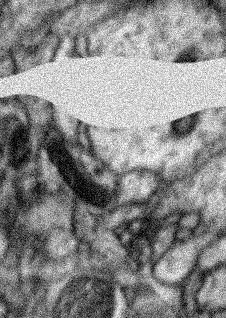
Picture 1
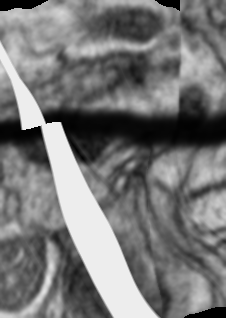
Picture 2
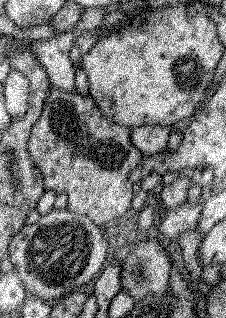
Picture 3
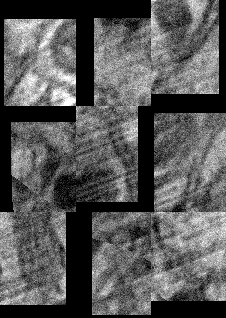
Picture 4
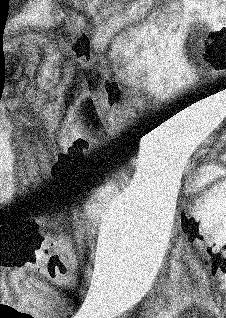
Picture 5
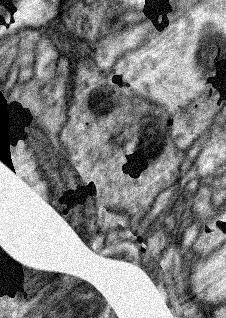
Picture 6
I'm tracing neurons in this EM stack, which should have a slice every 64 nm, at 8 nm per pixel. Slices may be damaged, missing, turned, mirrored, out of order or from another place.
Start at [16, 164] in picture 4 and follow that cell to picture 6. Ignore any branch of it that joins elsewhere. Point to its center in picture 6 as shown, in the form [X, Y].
[47, 53]

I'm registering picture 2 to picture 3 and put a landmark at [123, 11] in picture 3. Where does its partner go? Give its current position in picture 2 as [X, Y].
[119, 68]

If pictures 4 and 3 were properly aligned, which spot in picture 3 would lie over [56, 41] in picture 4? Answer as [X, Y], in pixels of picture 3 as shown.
[28, 253]

